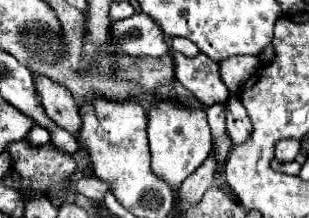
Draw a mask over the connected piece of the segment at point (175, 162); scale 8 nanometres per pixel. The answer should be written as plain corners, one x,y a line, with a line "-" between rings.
165,98
153,102
149,110
149,146
151,146
151,168
153,172
167,180
167,184
177,190
179,184
195,172
211,152
211,130
207,116
201,108
191,108
175,98

